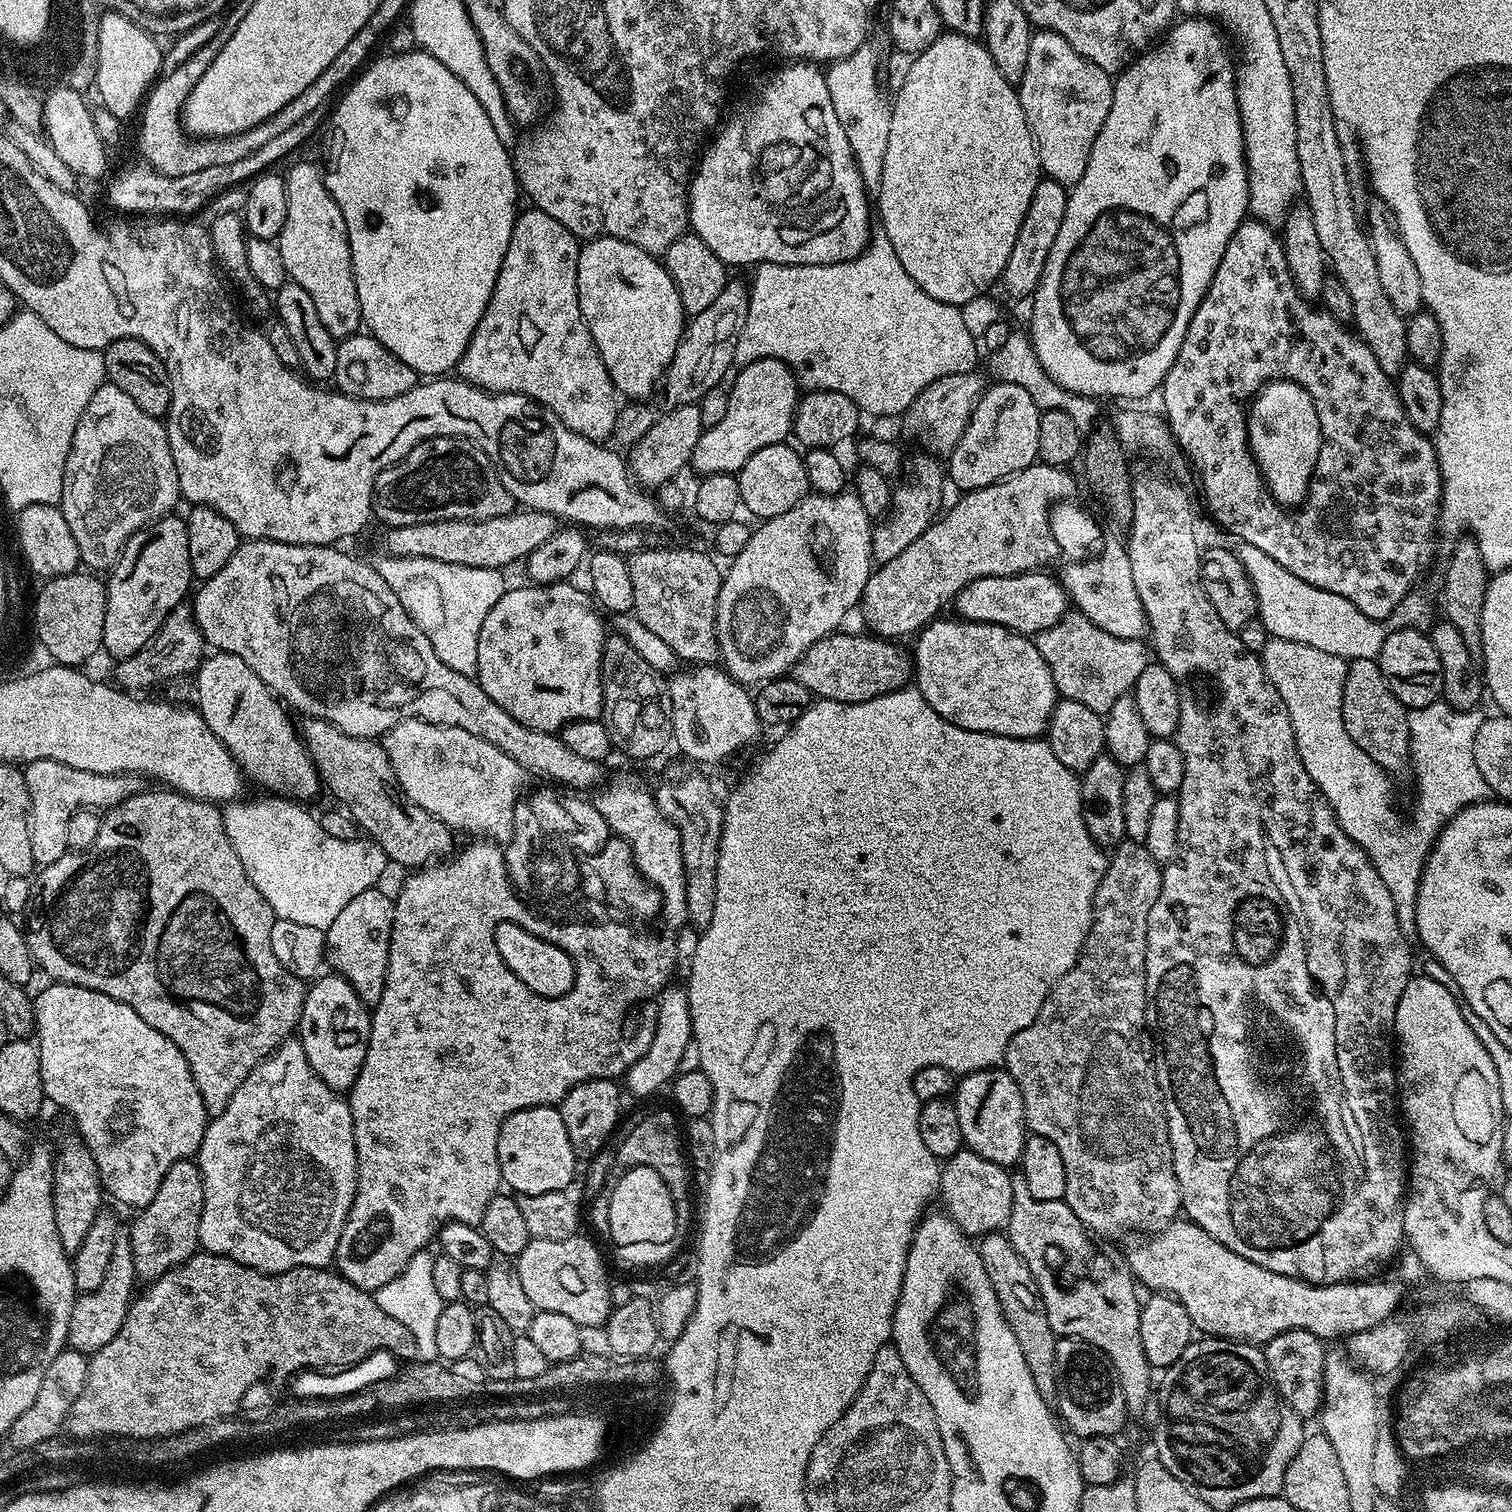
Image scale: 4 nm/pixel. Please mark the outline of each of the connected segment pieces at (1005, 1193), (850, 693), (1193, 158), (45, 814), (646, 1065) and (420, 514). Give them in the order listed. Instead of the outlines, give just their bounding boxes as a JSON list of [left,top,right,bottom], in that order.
[[939,1150,1013,1238],[790,630,914,704],[1030,18,1249,400],[23,760,142,866],[628,986,693,1096],[372,436,514,528]]

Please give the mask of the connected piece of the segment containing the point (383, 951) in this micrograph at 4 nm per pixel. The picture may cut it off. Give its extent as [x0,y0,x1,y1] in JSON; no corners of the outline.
[324,887,394,1006]

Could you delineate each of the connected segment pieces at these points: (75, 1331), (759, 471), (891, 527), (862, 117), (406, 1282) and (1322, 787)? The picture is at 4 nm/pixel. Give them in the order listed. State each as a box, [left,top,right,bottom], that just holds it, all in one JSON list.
[[67,1234,138,1354],[738,443,810,521],[872,454,946,565],[824,42,892,162],[374,1250,446,1361],[1262,638,1490,937]]

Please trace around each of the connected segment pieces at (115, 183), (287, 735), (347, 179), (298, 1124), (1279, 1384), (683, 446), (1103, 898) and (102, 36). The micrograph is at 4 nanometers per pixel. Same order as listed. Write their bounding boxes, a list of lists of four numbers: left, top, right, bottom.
[[108,111,326,218],[194,651,322,802],[322,50,518,378],[198,1038,356,1272],[1262,1330,1325,1417],[626,403,705,490],[1003,839,1181,1236],[94,11,161,121]]

